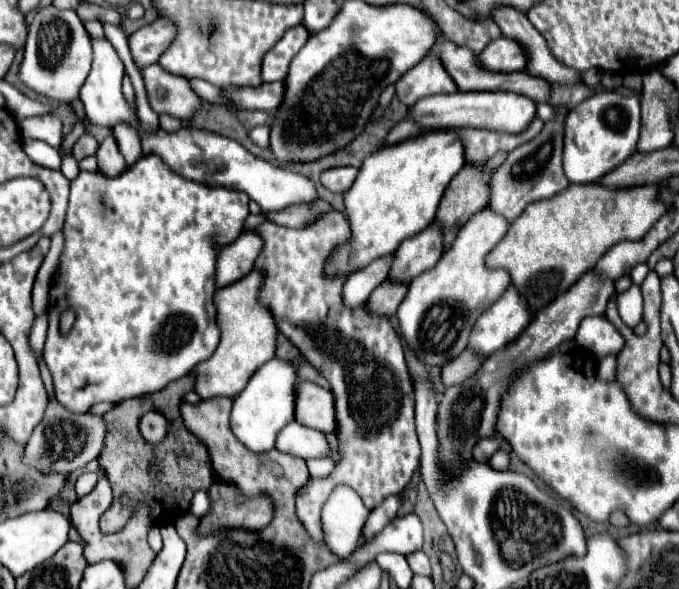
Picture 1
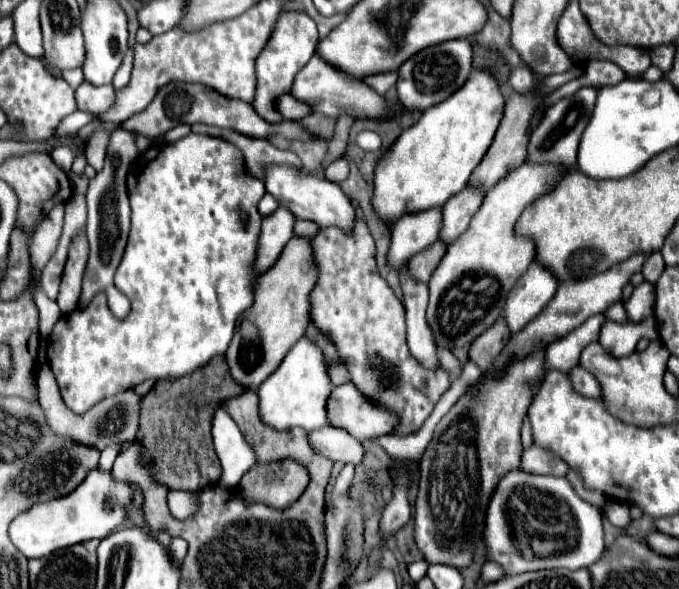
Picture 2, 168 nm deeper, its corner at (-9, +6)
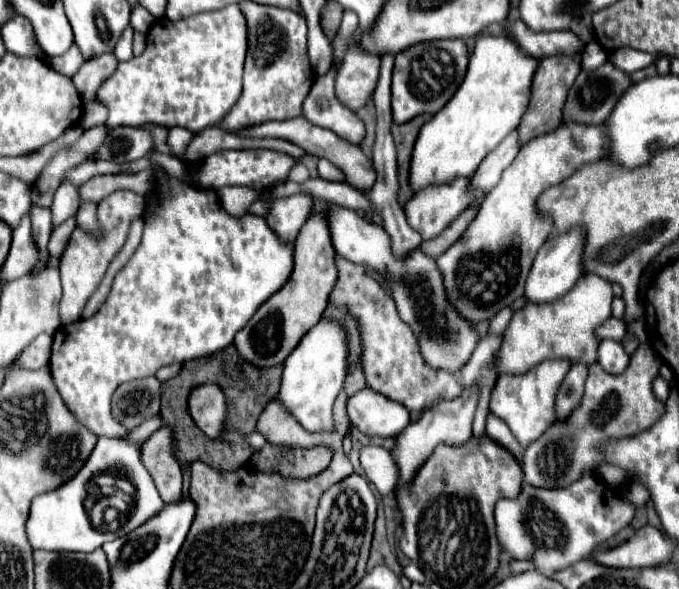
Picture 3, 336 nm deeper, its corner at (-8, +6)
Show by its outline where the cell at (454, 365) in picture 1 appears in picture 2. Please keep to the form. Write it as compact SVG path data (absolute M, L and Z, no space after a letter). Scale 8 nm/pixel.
M501 317L489 331L485 331L481 337L477 337L471 345L471 353L469 357L481 367L487 369L487 365L491 365L493 357L503 349L505 341L511 337L509 327L505 323L505 319Z

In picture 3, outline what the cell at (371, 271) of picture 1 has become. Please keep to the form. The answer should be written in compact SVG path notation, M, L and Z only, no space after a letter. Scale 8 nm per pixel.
M456 179L452 185L440 185L440 187L428 187L424 191L420 191L418 195L414 195L406 205L404 205L404 213L408 223L412 225L414 231L418 231L422 235L422 239L434 239L438 237L438 233L442 233L446 229L446 225L450 225L470 203L470 195L468 195L468 185L470 179Z

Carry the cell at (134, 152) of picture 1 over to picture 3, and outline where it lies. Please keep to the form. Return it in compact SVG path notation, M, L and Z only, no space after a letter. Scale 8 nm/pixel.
M128 27L124 33L122 33L122 37L120 37L120 41L118 41L118 45L116 45L116 49L114 49L114 55L116 55L116 59L118 61L130 61L132 57L134 57L134 53L132 53L132 27Z

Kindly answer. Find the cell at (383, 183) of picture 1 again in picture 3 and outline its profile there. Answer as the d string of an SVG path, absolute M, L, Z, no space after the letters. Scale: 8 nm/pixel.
M478 37L458 93L418 133L408 177L414 193L430 185L450 185L458 177L472 177L480 161L518 127L528 105L536 65L534 57L524 55L506 37Z

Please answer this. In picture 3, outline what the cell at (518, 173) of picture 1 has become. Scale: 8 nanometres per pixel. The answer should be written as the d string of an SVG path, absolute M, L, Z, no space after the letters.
M604 63L596 71L582 71L576 77L576 81L568 93L566 105L562 109L562 123L580 123L580 125L604 123L610 115L610 109L616 105L618 97L630 87L630 83L632 83L632 79L626 73L614 69L610 63Z

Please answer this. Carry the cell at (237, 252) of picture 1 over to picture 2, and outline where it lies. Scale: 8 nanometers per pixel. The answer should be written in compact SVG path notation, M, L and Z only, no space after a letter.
M279 207L275 213L263 217L257 259L255 259L257 273L265 273L275 265L275 261L279 259L279 253L283 251L287 241L293 237L295 221L297 221L295 215L285 207Z

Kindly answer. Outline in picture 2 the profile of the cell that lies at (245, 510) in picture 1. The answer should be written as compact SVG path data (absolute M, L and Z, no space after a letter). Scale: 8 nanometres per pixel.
M295 459L257 463L239 483L239 493L247 501L261 501L283 509L299 499L309 485L309 471Z

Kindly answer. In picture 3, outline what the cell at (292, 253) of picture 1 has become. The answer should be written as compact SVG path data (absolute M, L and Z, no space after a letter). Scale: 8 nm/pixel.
M336 257L338 281L330 293L328 303L350 313L360 329L362 337L362 369L366 373L366 385L392 401L400 401L412 421L416 421L430 401L456 399L462 393L462 385L456 375L442 373L442 369L430 369L418 353L418 339L412 329L400 321L392 297L384 287L370 275L366 265L354 265L344 257Z

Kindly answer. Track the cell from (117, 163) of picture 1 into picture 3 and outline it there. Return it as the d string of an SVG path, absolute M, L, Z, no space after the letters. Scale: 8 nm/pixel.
M106 53L102 57L84 61L80 71L72 79L74 85L78 83L78 93L84 103L90 103L96 99L96 93L98 93L102 81L106 81L106 77L110 77L116 71L116 65L118 65L118 61L116 61L114 53Z

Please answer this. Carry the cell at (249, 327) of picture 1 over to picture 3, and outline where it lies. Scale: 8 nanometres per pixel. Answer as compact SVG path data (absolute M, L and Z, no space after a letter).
M312 215L302 225L294 241L292 255L294 269L290 279L280 291L276 291L266 303L258 307L248 325L234 337L238 355L254 367L276 367L292 353L302 335L308 333L308 329L320 321L322 311L328 305L328 295L338 279L338 271L334 265L334 247L324 217Z

